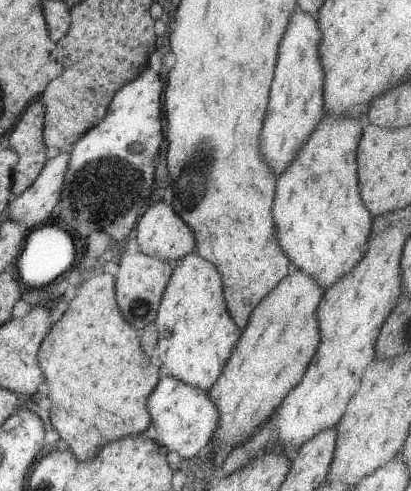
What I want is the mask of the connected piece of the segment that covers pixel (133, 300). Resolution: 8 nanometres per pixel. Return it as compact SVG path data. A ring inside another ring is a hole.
M125 251L119 259L118 273L115 275L115 296L124 319L137 330L155 323L157 311L163 298L165 287L170 281L174 264L160 258L144 255L141 251L132 255Z

